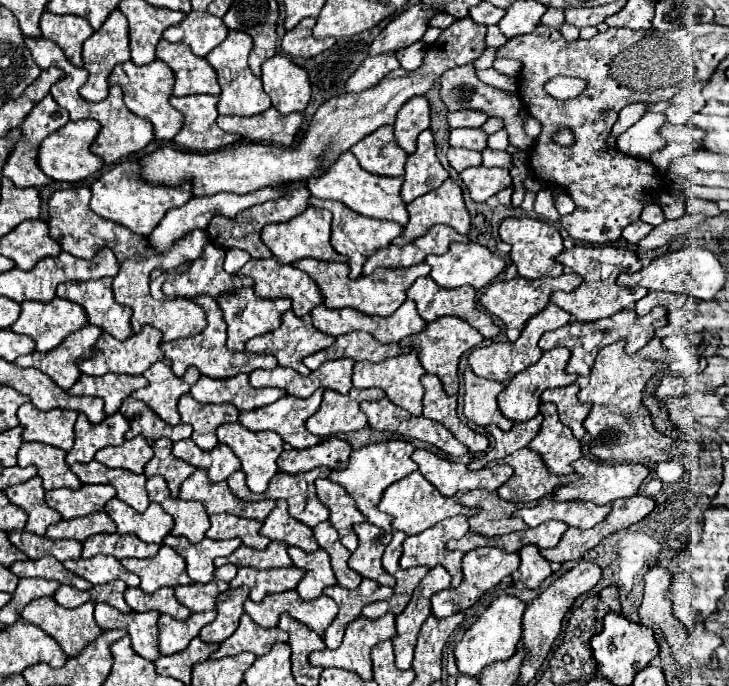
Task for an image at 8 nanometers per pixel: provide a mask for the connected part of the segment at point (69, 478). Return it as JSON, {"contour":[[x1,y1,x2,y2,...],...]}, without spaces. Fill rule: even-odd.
{"contour":[[24,442,18,452,18,466,36,466,38,476,44,480,44,490,54,488,82,488,82,482,72,474,66,464,66,452,40,442]]}

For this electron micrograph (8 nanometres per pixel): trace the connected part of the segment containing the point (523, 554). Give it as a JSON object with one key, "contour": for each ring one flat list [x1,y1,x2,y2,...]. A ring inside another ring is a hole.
{"contour":[[532,544,524,546,518,554,522,558,522,564,520,564,520,582,526,588,538,588,552,574,550,562,544,560,540,556,538,548,532,546]]}

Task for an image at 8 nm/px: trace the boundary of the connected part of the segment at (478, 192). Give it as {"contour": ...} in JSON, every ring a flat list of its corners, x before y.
{"contour":[[486,166,466,168,464,172,460,172,460,178,474,202,486,202,490,196,512,186,506,168,486,168]]}

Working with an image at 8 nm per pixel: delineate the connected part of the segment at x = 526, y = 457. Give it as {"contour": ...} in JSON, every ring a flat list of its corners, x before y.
{"contour":[[520,448,508,458,498,460,498,464,510,464,514,468,512,478,500,486,500,498,508,502,536,502,544,496,552,496,560,484,576,480,576,474,554,476,548,472,542,458,530,448]]}

